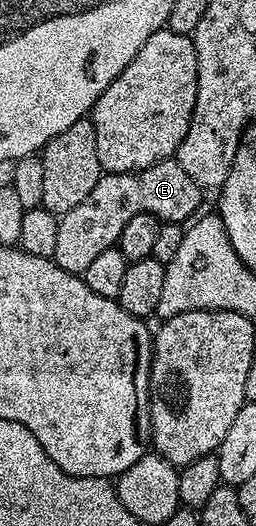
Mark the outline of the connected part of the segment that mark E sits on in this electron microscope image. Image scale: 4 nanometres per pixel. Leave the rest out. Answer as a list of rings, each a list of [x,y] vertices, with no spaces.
[[[174,159],[160,161],[157,164],[160,169],[155,169],[151,165],[136,173],[104,173],[98,179],[98,183],[94,183],[96,193],[90,191],[90,195],[86,195],[86,199],[82,199],[82,203],[78,203],[74,211],[60,217],[58,239],[54,243],[52,260],[58,267],[62,267],[62,271],[83,275],[86,267],[90,267],[90,263],[97,255],[102,255],[102,251],[113,248],[119,242],[122,227],[126,227],[126,223],[134,219],[134,215],[149,213],[164,223],[184,223],[197,216],[196,208],[199,207],[200,197],[202,197],[198,183],[194,183],[194,179],[190,179],[190,175],[186,175],[186,171],[182,171],[182,167]]]

